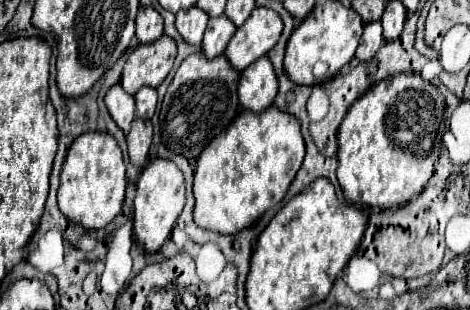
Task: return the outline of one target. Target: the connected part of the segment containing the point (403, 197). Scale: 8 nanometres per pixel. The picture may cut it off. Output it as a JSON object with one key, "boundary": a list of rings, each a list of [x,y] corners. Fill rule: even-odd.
{"boundary":[[[394,75],[370,87],[348,109],[338,131],[338,183],[350,203],[370,207],[398,207],[416,197],[434,173],[434,163],[440,155],[440,135],[444,131],[444,101],[436,87],[420,75]]]}

